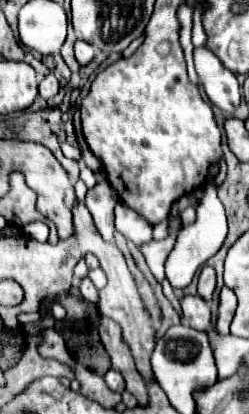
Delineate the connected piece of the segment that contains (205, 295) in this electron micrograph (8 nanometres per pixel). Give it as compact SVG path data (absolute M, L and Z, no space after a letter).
M202 267L200 277L198 277L198 295L206 301L212 299L212 293L216 289L216 273L212 271L212 267Z

